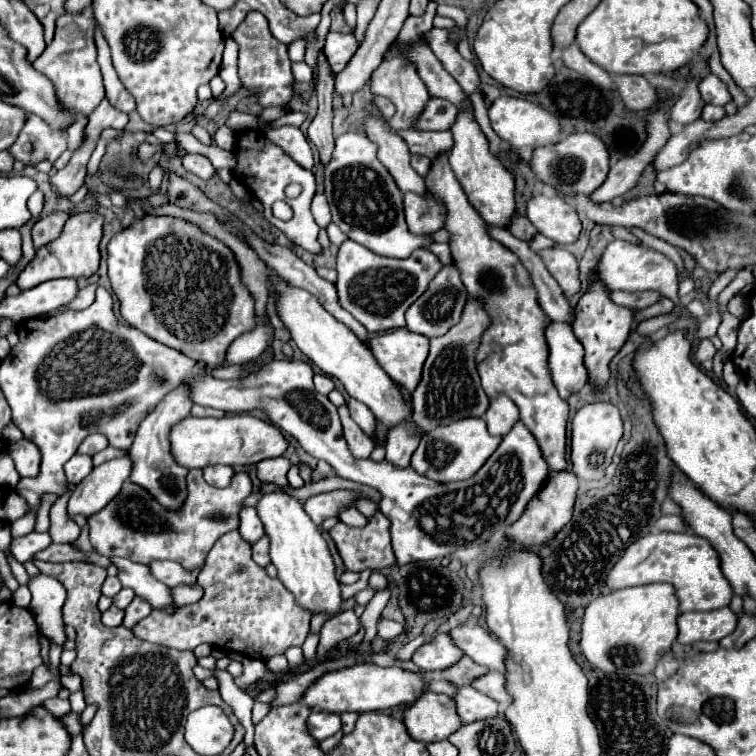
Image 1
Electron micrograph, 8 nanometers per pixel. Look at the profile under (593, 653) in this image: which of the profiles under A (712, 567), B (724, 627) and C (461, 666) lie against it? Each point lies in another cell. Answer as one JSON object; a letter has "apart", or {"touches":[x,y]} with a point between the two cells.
{"A":{"touches":[652,583]},"B":{"touches":[677,626]},"C":"apart"}

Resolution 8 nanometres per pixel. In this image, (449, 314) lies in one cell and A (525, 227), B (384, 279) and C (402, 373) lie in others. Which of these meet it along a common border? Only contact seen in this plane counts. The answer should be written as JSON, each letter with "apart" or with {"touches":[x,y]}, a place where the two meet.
{"A":"apart","B":{"touches":[419,296]},"C":{"touches":[417,333]}}

